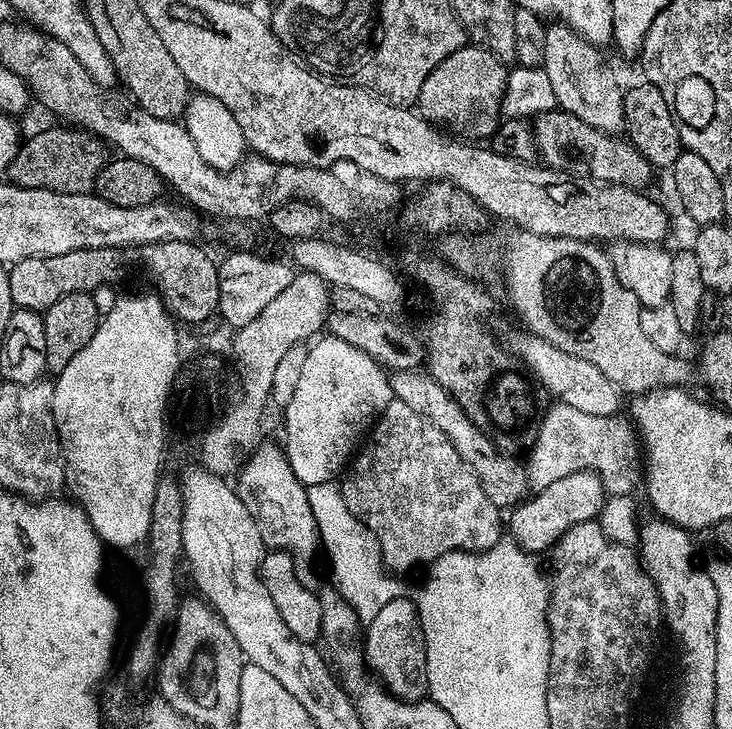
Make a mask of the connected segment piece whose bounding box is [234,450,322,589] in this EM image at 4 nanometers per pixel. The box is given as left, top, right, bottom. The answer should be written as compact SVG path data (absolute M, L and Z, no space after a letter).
M277 450L273 456L260 456L257 460L243 461L244 480L235 481L234 487L240 501L254 518L264 539L265 549L284 552L296 567L296 576L307 588L316 585L316 552L321 551L320 531L316 529L314 514L310 510L308 489L294 474L287 455Z

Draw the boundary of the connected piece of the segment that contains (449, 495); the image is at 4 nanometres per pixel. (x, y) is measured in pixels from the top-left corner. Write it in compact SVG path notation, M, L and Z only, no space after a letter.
M393 398L372 425L367 440L355 453L339 486L346 506L378 538L385 569L401 574L415 564L431 565L447 552L484 552L502 539L501 509L486 498L478 478L464 465L446 434L414 414L406 402Z

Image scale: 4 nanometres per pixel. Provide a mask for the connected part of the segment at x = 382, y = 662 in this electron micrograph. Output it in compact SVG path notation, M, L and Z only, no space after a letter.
M407 595L396 596L366 626L362 639L364 659L371 671L386 685L394 696L409 702L423 700L428 696L428 675L426 674L426 642L420 625L416 604Z

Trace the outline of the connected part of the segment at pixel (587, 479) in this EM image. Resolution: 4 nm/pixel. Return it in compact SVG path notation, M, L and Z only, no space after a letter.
M575 472L574 474L566 474L566 478L558 478L558 482L550 482L550 486L539 489L535 494L529 495L523 502L515 505L511 509L510 515L506 520L507 535L516 543L522 551L529 554L537 554L536 552L547 553L553 544L556 544L562 538L562 534L566 534L566 530L570 530L570 526L581 524L586 520L596 520L600 515L600 509L604 507L606 493L600 482L600 478L592 472Z

